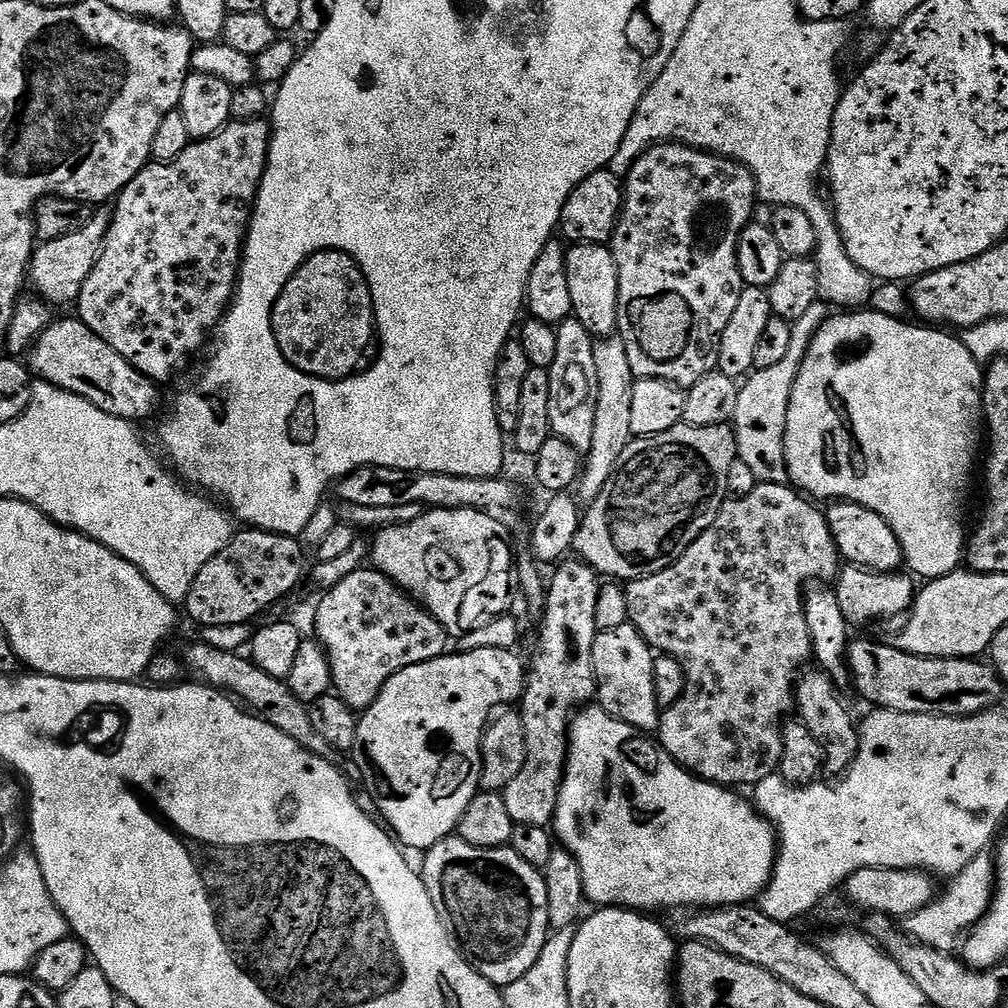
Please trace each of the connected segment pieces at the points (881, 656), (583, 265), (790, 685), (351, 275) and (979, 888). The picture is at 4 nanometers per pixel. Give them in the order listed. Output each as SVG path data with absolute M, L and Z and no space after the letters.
M853 639L848 645L848 671L851 683L856 683L856 688L869 700L869 705L877 708L889 708L895 712L905 712L906 714L930 714L931 716L973 716L979 712L986 712L989 708L995 708L1004 696L1005 681L996 675L995 671L987 663L979 664L981 661L976 658L949 658L946 656L915 656L909 652L903 652L901 648L888 644L875 644L872 640Z
M573 243L566 254L566 278L570 281L572 316L594 338L607 338L617 331L618 266L611 247L603 244Z
M757 483L750 494L725 499L720 507L718 518L704 531L698 539L666 570L659 574L650 574L637 580L627 581L624 593L628 607L628 619L642 634L642 638L657 653L672 656L681 664L685 674L685 690L674 702L672 708L665 708L660 713L658 743L665 748L681 766L694 772L711 784L737 786L736 784L761 784L767 776L773 775L779 769L780 759L784 753L784 725L788 711L796 708L796 681L798 673L805 667L807 660L813 659L812 639L804 617L804 597L807 580L812 582L835 581L841 567L842 557L836 548L834 538L830 534L827 515L815 508L817 505L811 499L805 498L795 487L785 484Z
M336 249L312 255L283 288L272 311L272 329L283 356L300 372L322 380L345 380L353 375L362 366L360 364L376 336L373 294L356 260L348 252Z
M980 852L974 862L967 864L957 876L951 877L949 884L952 885L945 892L943 889L925 908L907 917L906 928L913 940L952 954L955 953L956 943L958 948L965 933L975 928L977 922L988 913L996 890L995 859L988 852Z

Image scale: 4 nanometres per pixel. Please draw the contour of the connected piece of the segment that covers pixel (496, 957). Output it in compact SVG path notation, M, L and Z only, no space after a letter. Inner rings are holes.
M453 834L446 840L439 840L427 849L422 867L424 884L433 898L438 898L450 921L451 931L461 952L468 957L468 963L497 986L518 982L538 962L542 946L548 941L548 887L541 869L530 866L510 846L503 848L479 848L470 846L459 835Z

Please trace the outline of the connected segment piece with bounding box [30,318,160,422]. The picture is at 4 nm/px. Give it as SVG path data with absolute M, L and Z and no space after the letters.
M79 318L73 320L53 319L46 331L36 339L31 349L30 368L39 379L70 390L123 420L141 422L156 412L160 404L160 392L157 381L148 379L118 350L114 350L94 330L84 325Z

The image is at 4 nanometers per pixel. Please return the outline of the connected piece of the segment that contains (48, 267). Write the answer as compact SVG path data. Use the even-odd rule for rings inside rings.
M100 210L84 229L41 243L33 251L32 263L28 265L30 284L36 287L35 295L49 306L75 305L82 294L82 286L86 286L86 278L90 278L90 270L94 270L100 251L104 249L104 241L108 238L108 225L111 223L111 211Z

